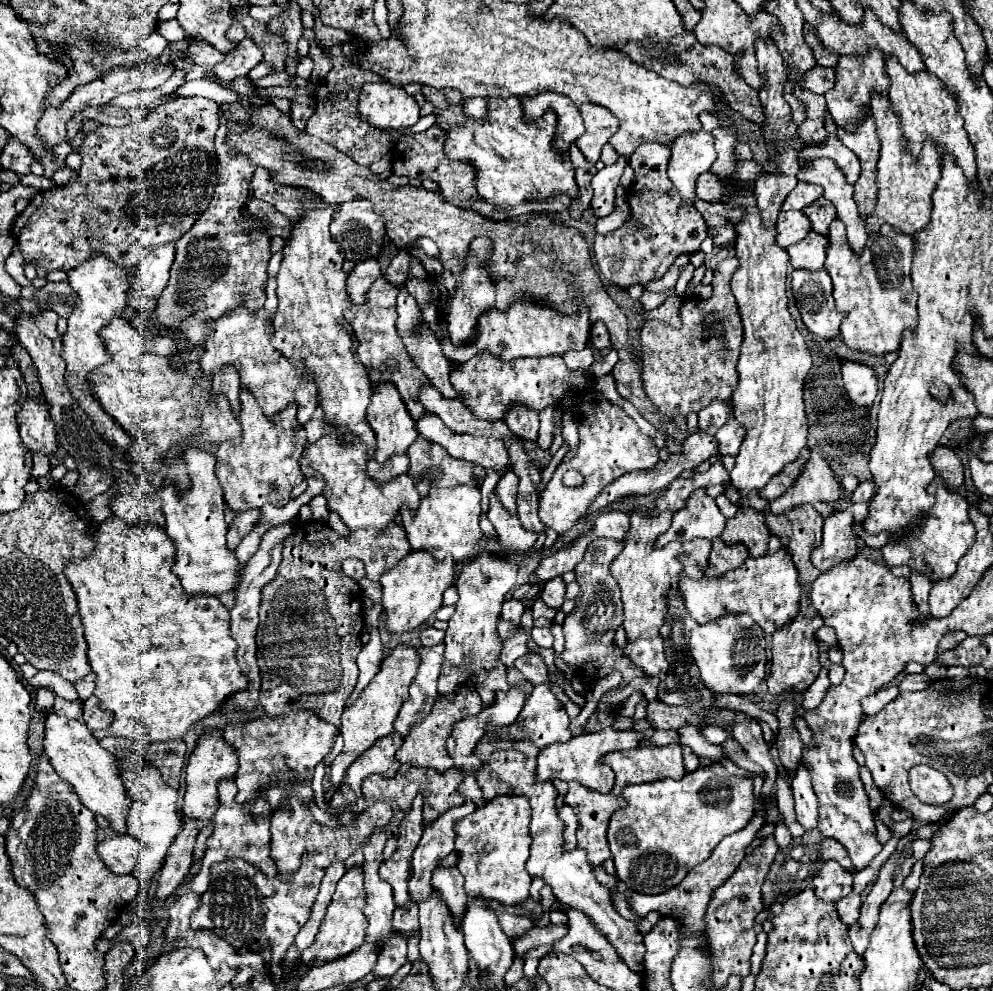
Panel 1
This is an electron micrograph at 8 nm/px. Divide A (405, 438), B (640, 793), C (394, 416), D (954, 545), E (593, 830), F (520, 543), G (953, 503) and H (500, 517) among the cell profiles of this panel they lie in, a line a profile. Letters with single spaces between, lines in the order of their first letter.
A C
B
D G
E
F H

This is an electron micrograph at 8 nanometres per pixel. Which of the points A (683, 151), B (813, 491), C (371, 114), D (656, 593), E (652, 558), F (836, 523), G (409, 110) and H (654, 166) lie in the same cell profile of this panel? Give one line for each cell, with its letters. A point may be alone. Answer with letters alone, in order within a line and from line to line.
A
B
C G
D E
F
H

